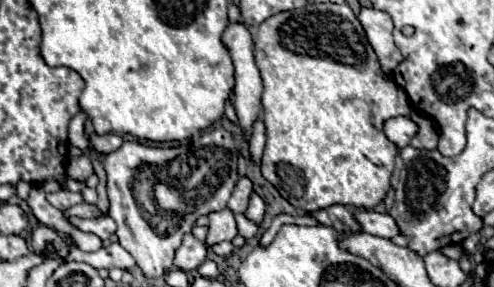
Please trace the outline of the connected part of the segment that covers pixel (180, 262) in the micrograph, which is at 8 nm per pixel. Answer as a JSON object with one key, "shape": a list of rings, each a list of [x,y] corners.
{"shape":[[[186,233],[182,239],[182,245],[176,251],[174,265],[182,271],[194,271],[206,261],[206,245],[204,241],[198,241],[192,233]]]}

